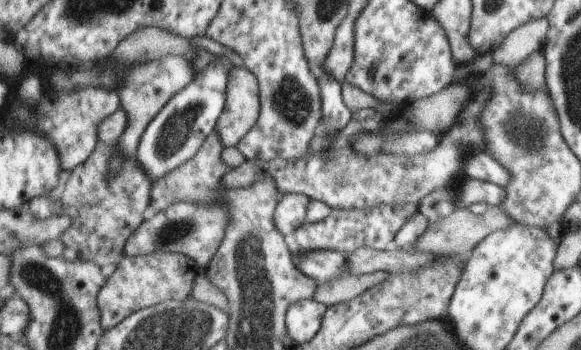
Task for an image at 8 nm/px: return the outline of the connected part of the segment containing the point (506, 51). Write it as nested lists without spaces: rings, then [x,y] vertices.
[[[540,18],[528,21],[518,27],[491,53],[494,66],[521,64],[532,52],[542,49],[548,31],[548,19]]]

